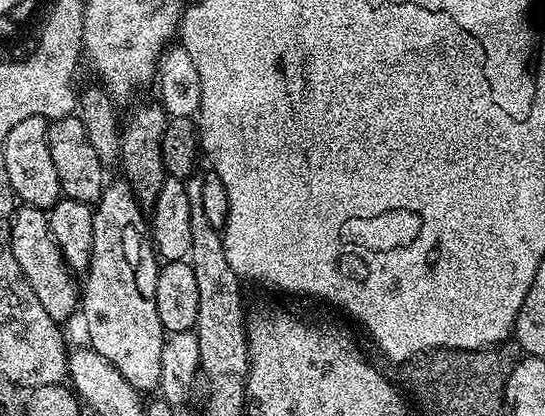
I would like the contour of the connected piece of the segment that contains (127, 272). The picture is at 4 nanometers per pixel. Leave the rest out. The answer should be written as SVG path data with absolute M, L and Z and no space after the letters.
M127 181L109 182L104 188L102 197L94 204L92 224L94 225L94 241L90 265L82 279L82 315L84 311L84 327L88 330L87 342L130 385L141 393L155 392L160 385L162 371L162 345L165 340L165 329L158 317L156 304L156 272L158 256L150 242L150 223L146 218L145 208L136 200L132 192L132 184Z

